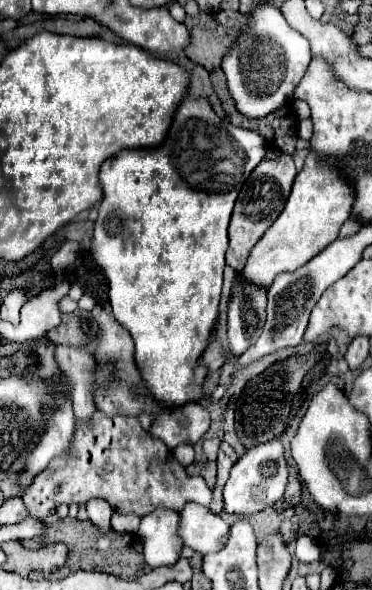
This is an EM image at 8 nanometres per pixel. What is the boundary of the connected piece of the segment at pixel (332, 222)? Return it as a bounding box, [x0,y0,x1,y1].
[240,153,354,289]

